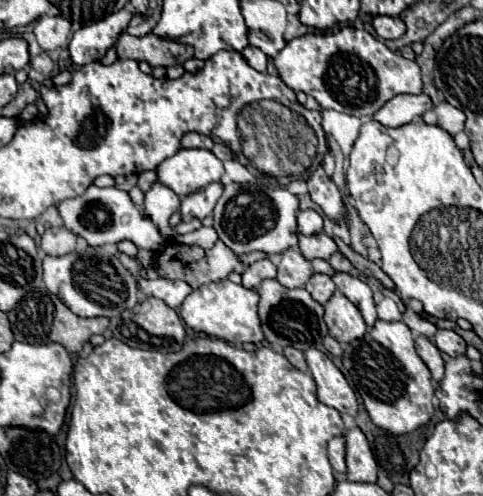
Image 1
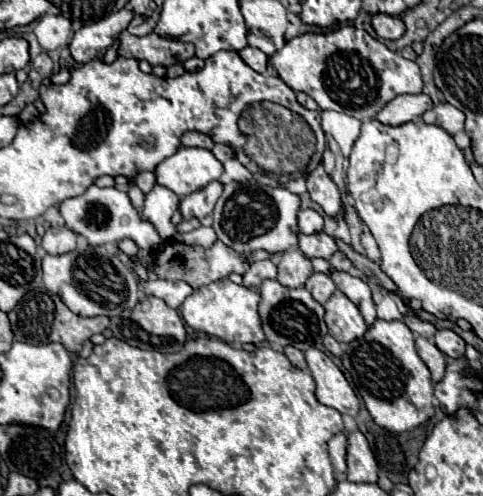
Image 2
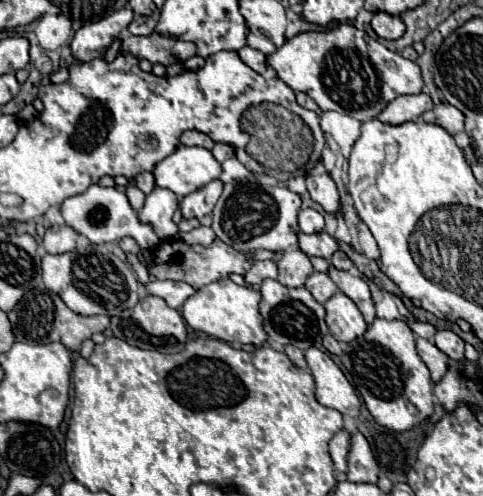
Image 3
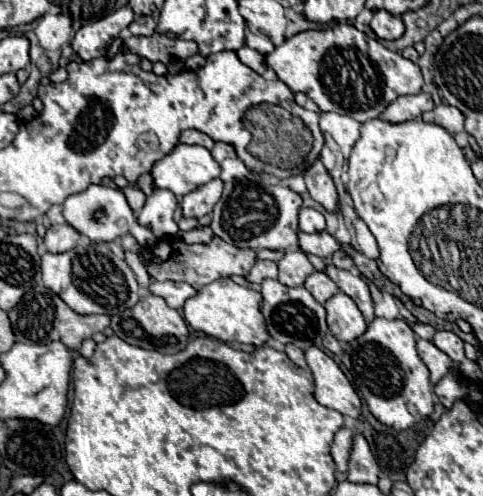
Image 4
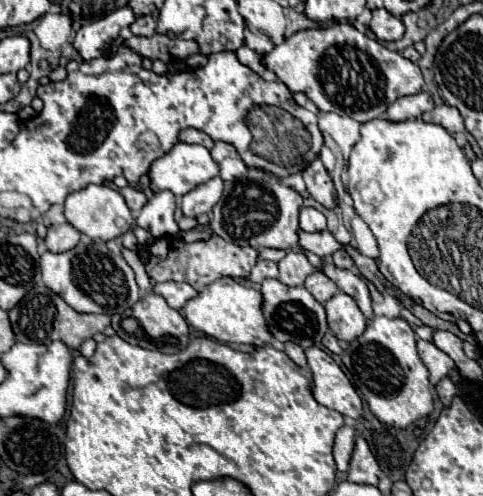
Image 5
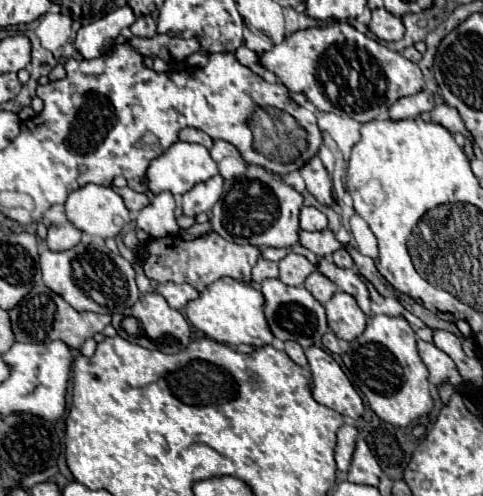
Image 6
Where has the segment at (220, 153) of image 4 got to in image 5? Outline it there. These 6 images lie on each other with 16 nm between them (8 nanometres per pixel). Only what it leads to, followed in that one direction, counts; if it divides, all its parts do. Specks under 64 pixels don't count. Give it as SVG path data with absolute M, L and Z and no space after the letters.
M216 142L214 144L214 148L210 150L210 154L212 154L212 158L216 160L216 162L220 162L222 158L238 158L238 150L232 146L232 144L228 144L228 142Z

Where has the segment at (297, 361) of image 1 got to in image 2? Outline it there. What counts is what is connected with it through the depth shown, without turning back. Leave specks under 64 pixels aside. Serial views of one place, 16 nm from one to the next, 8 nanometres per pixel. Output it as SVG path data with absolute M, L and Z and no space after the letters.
M288 346L288 348L284 348L284 354L288 356L288 360L290 360L290 362L292 362L296 368L300 368L300 370L308 370L308 366L306 366L306 360L304 360L304 354L302 354L302 350Z

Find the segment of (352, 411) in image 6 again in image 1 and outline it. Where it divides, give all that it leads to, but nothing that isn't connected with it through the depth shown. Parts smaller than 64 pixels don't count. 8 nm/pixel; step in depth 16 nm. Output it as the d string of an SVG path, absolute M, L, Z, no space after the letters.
M308 348L304 352L312 378L316 382L316 396L322 404L336 408L340 414L358 414L358 400L344 374L336 364L318 348Z

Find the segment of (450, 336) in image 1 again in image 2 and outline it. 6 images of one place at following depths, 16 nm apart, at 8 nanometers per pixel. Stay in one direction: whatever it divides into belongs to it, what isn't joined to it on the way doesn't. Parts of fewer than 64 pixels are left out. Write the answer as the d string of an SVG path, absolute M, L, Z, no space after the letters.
M438 330L434 336L434 342L436 342L438 350L442 350L446 356L450 356L454 360L464 358L466 342L458 334L454 334L452 330Z

